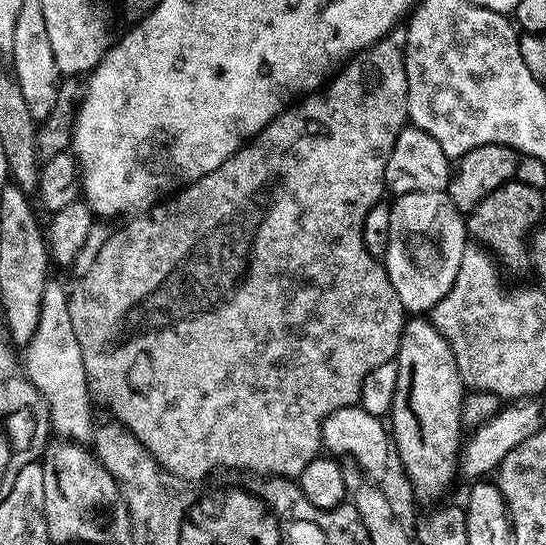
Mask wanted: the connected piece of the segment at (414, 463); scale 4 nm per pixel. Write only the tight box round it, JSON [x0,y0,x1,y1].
[390,317,466,505]

